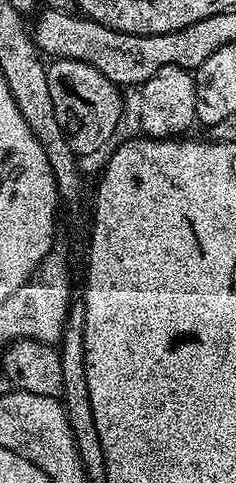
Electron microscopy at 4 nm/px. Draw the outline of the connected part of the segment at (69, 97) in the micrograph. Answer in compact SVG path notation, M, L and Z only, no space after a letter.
M53 59L47 67L47 85L51 88L51 101L55 105L55 117L59 117L59 129L67 137L71 149L78 157L93 155L113 134L121 123L122 88L113 83L99 69L75 59Z

